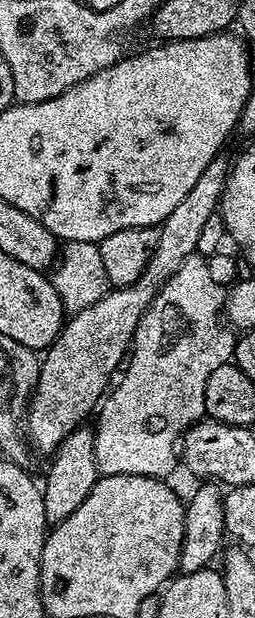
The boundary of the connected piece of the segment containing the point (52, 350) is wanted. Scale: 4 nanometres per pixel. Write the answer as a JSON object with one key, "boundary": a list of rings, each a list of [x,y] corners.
{"boundary":[[[215,158],[209,168],[201,172],[197,184],[189,188],[181,204],[177,204],[177,208],[173,208],[173,212],[169,212],[167,219],[161,223],[159,242],[155,245],[155,253],[152,254],[143,275],[133,285],[111,288],[91,307],[72,313],[64,321],[63,330],[55,337],[55,342],[47,347],[42,355],[39,378],[29,399],[31,407],[27,410],[25,438],[44,456],[54,452],[69,432],[84,425],[96,413],[97,407],[112,385],[111,373],[115,369],[118,371],[128,357],[141,316],[159,295],[159,289],[167,278],[173,276],[173,272],[190,254],[196,253],[195,245],[201,231],[205,229],[209,216],[217,213],[219,201],[223,198],[229,173],[229,162],[226,162],[225,158]]]}

